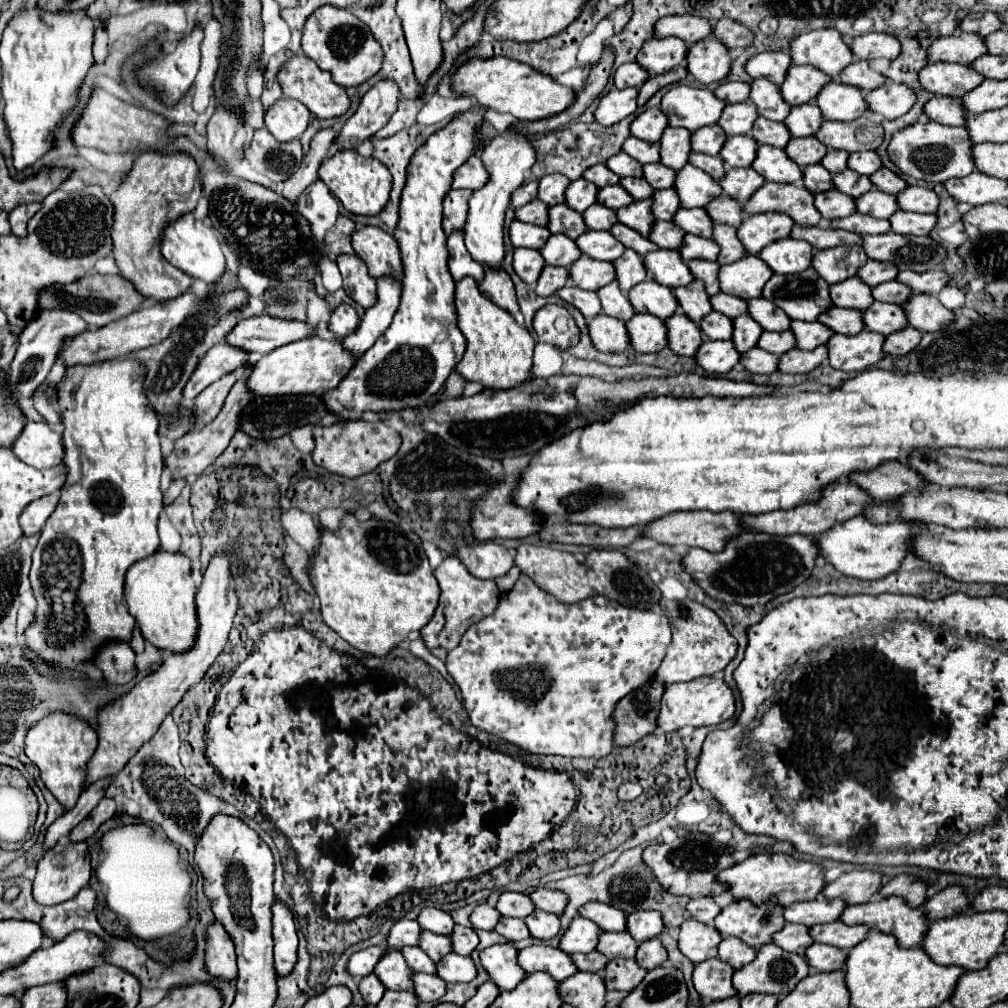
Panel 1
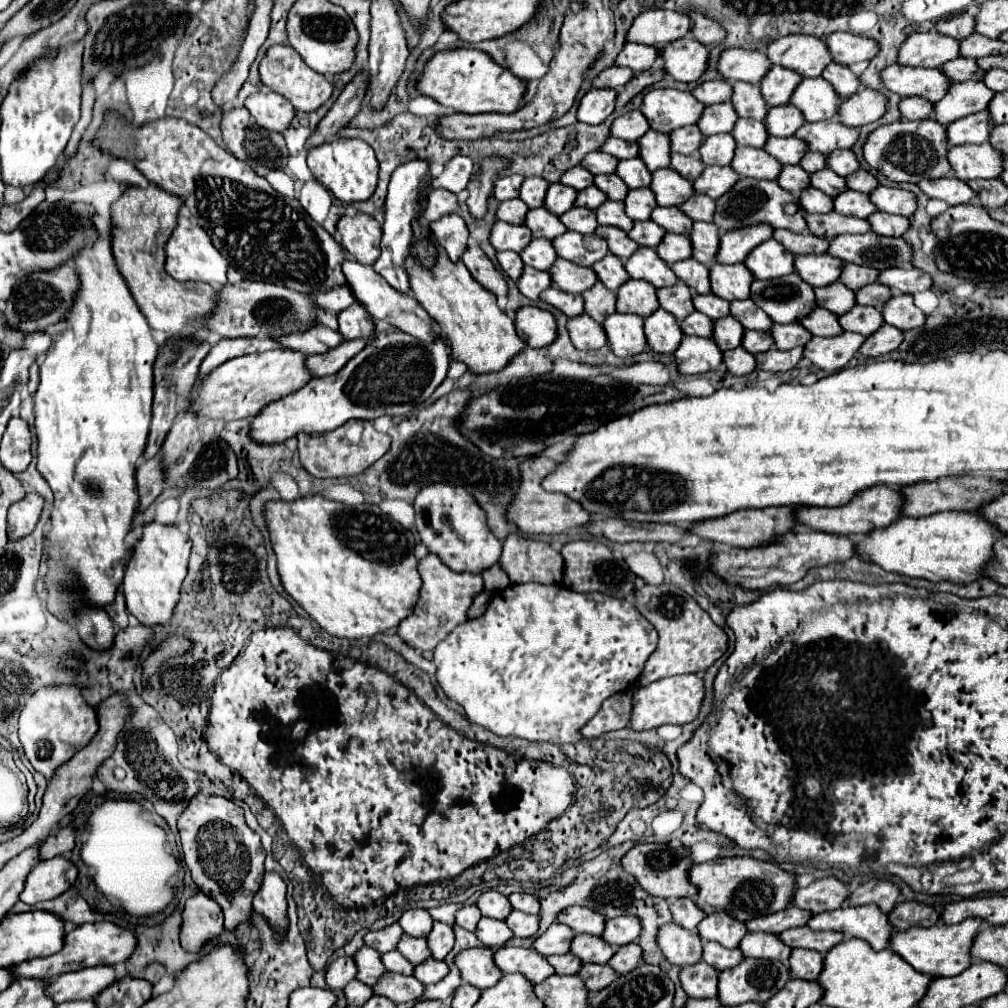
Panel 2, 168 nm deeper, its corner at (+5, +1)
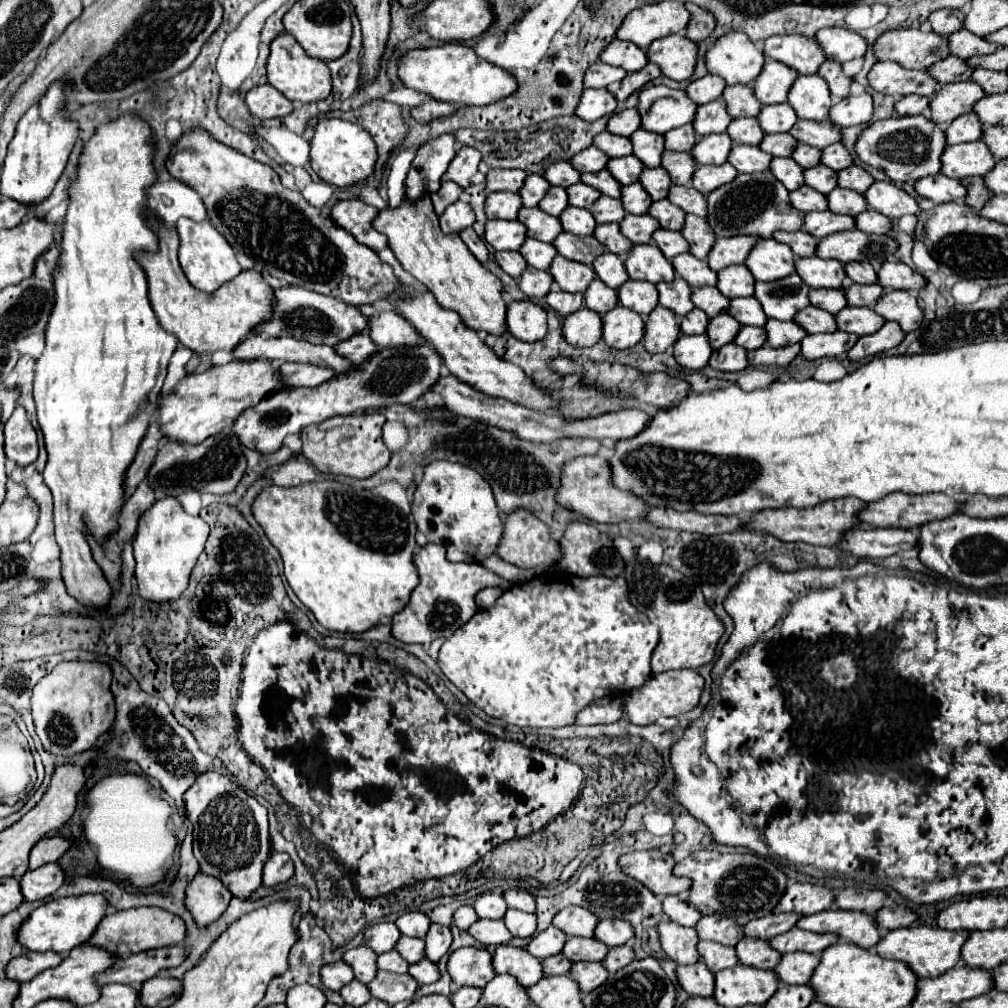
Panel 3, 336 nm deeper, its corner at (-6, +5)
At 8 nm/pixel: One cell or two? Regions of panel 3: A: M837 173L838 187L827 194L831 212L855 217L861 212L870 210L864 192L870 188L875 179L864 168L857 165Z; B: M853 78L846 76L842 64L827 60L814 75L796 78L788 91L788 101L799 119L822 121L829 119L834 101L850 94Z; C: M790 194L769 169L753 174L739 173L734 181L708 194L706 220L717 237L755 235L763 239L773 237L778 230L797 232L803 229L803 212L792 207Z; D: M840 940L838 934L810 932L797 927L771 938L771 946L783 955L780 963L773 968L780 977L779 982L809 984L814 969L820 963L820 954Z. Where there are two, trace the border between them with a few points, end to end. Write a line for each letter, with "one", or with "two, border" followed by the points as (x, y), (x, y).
A: two, border (838, 187), (853, 189), (863, 195)
B: two, border (817, 72), (826, 82), (830, 96), (835, 100)
C: one
D: two, border (782, 954), (796, 950), (809, 951), (811, 953), (817, 952), (819, 954)

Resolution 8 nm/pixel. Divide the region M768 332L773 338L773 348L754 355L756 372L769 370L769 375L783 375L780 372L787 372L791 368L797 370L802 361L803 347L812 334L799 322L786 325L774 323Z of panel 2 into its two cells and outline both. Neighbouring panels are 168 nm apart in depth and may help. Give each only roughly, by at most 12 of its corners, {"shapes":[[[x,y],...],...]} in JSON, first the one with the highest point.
{"shapes":[[[799,322],[774,323],[773,348],[804,347],[812,334]],[[803,347],[754,355],[756,372],[783,375],[802,361]]]}

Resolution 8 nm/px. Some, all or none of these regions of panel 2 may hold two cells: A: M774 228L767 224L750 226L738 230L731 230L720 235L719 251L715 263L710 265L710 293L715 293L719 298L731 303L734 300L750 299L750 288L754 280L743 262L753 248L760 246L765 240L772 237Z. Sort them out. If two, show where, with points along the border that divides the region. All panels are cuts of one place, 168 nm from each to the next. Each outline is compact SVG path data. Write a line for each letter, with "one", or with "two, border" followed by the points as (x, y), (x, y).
A: two, border (715, 263), (729, 264), (742, 263)

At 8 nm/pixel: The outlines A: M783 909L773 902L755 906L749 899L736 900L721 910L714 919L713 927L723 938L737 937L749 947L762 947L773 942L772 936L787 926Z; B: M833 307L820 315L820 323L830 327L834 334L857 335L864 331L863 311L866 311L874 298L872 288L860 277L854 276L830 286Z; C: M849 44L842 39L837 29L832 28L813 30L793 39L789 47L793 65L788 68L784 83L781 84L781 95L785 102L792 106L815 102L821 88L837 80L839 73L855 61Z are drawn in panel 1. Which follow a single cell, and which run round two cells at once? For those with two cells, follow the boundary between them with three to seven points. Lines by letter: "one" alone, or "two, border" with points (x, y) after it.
A: one
B: two, border (833, 306), (844, 306), (862, 311)
C: two, border (793, 64), (815, 66), (832, 79)

